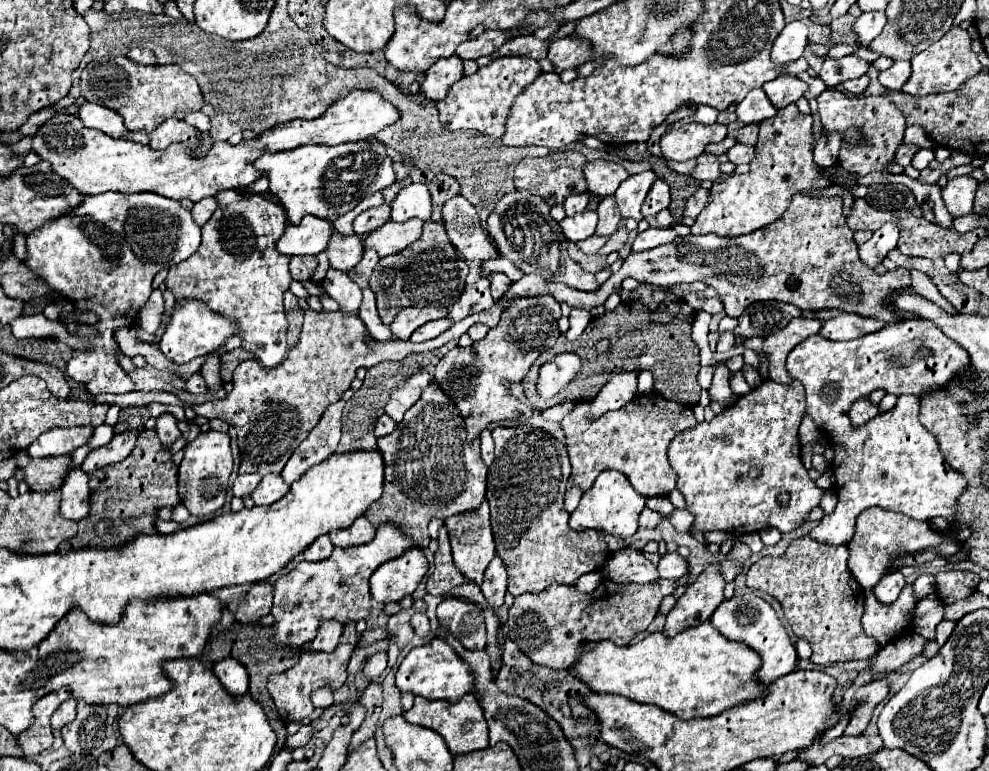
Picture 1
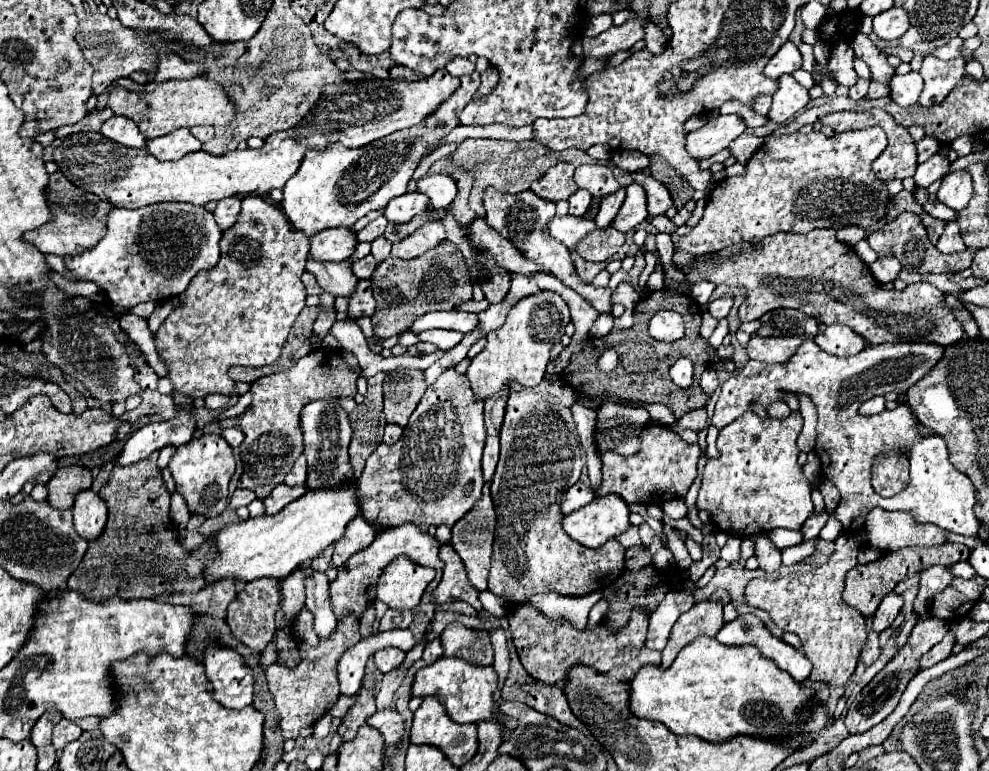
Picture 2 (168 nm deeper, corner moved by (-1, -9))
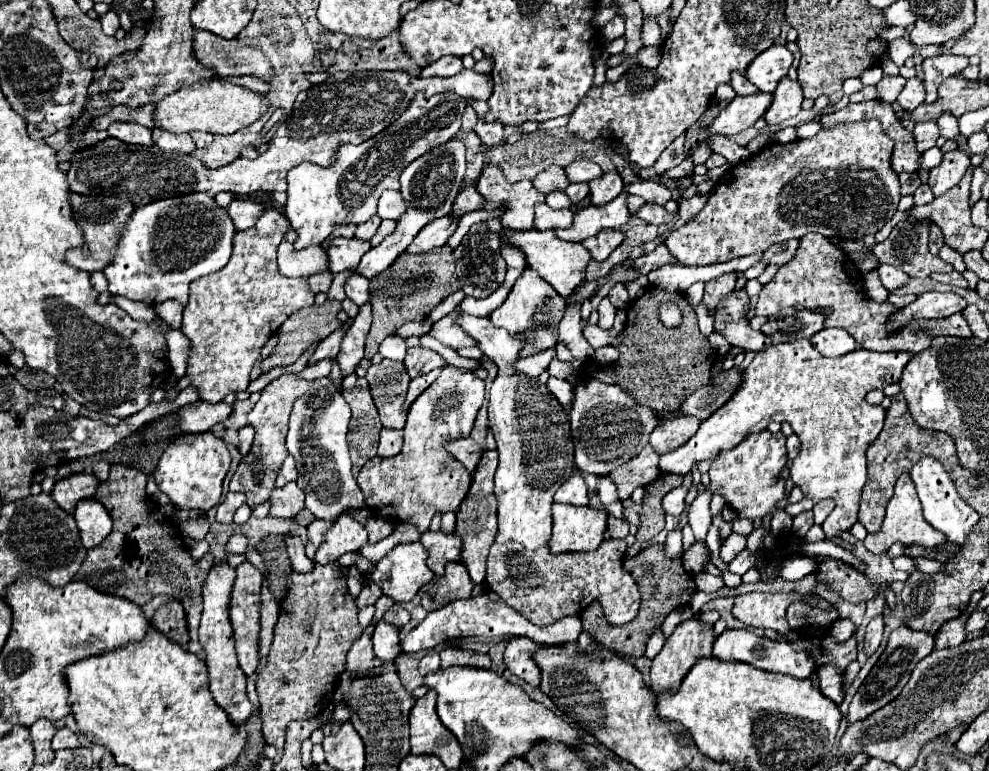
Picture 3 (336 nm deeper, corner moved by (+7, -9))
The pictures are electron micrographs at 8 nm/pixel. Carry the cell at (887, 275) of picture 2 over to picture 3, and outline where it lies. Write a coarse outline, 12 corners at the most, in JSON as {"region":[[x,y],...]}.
{"region":[[882,264],[880,280],[888,292],[906,284],[908,274],[900,268]]}

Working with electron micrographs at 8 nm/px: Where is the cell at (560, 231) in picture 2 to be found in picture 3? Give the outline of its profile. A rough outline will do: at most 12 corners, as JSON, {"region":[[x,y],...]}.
{"region":[[538,204],[534,228],[560,230],[572,226],[570,208],[552,210]]}

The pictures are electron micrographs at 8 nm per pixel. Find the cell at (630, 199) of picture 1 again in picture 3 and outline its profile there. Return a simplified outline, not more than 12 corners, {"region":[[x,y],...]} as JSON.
{"region":[[628,192],[606,206],[580,210],[574,224],[556,230],[564,240],[582,242],[630,220]]}

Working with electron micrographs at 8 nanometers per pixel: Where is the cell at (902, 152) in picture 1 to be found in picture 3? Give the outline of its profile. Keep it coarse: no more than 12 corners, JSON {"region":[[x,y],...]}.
{"region":[[920,122],[914,128],[916,150],[932,148],[940,132],[936,122]]}

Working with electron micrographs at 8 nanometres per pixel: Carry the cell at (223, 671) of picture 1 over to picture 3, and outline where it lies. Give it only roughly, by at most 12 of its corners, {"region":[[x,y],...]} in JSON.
{"region":[[212,566],[200,644],[210,692],[234,724],[252,712],[228,618],[236,572]]}

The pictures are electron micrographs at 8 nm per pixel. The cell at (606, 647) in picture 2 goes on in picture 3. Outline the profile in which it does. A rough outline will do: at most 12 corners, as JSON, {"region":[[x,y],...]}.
{"region":[[516,636],[506,644],[504,664],[532,686],[540,668],[532,658],[538,642]]}

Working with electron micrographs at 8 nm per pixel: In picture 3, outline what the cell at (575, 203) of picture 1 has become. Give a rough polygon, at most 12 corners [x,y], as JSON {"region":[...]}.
{"region":[[570,184],[564,192],[578,204],[588,196],[588,184]]}

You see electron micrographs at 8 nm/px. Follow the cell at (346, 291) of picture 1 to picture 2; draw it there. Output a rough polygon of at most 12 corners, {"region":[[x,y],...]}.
{"region":[[308,258],[306,272],[334,296],[350,296],[352,262]]}

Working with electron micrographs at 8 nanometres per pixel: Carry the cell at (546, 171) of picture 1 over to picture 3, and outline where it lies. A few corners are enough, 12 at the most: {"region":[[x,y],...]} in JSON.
{"region":[[550,166],[534,180],[542,194],[566,190],[570,184],[564,168]]}

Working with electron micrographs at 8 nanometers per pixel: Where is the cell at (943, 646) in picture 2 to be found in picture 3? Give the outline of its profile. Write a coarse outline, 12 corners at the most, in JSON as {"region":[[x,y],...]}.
{"region":[[964,618],[948,620],[934,650],[954,648],[966,638]]}

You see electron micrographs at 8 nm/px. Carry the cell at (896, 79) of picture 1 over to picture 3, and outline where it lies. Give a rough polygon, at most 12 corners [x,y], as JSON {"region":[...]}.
{"region":[[912,78],[898,94],[904,110],[914,110],[926,98],[922,80]]}

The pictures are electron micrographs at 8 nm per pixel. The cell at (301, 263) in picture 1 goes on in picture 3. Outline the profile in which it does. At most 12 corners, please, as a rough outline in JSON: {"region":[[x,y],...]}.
{"region":[[322,272],[316,278],[308,278],[312,292],[328,292],[332,274]]}

